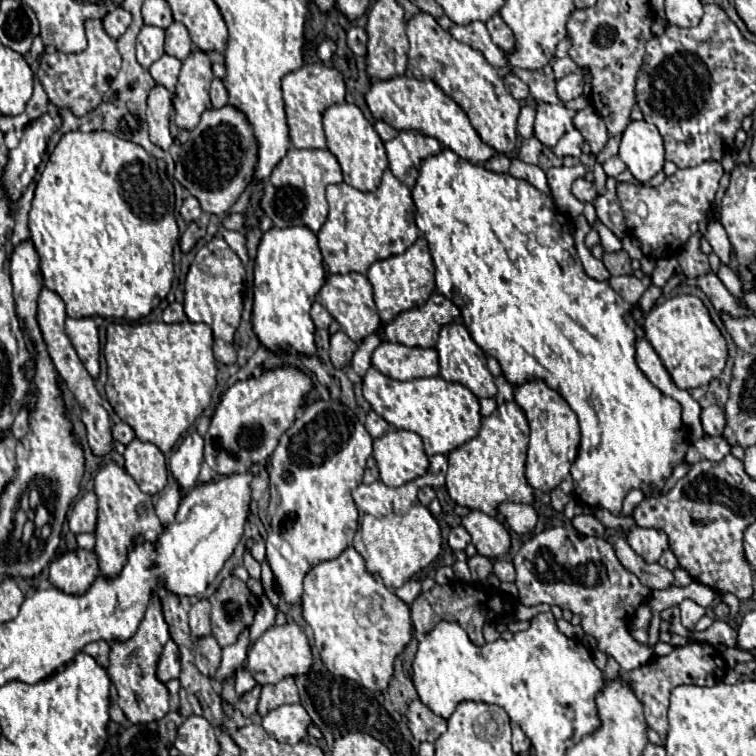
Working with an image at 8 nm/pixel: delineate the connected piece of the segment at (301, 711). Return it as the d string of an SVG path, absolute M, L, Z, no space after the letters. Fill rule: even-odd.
M283 704L263 716L263 728L269 736L285 744L297 744L307 736L311 718L301 704Z

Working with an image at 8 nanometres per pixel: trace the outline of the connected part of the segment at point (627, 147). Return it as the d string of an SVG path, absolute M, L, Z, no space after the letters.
M645 120L631 122L619 144L619 158L637 180L651 180L665 164L665 146L657 128Z

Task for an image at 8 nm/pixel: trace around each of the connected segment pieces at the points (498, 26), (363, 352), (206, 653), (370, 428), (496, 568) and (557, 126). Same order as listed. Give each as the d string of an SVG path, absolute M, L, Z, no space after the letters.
M495 14L493 18L487 20L487 30L489 30L493 42L495 42L505 54L513 54L513 52L515 52L513 32L511 32L511 28L503 22L503 18L501 18L499 14Z
M371 334L371 336L367 336L367 338L361 342L359 350L355 352L355 356L353 356L353 360L351 360L351 366L355 368L355 372L357 372L359 376L365 376L367 368L371 366L371 354L373 354L373 350L375 350L381 342L383 342L383 338L381 338L379 334Z
M201 636L195 640L195 664L201 674L213 678L221 662L221 646L213 636Z
M369 410L367 420L365 420L365 428L367 428L367 432L369 432L373 438L379 438L379 436L383 436L383 434L389 430L389 424L387 424L377 412Z
M497 560L493 564L493 574L501 580L501 582L515 582L515 568L509 560Z
M539 104L535 118L535 136L547 148L553 148L557 140L573 126L575 110L563 104Z

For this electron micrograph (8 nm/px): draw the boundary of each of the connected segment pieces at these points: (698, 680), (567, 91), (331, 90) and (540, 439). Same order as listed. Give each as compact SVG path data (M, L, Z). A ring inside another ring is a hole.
M693 642L693 644L685 644L685 646L679 646L679 648L673 648L671 654L667 656L655 656L653 660L649 660L649 664L641 666L641 668L635 668L631 672L623 672L621 678L627 680L637 698L641 700L643 708L645 708L645 720L647 724L659 732L661 738L665 738L667 734L667 728L669 728L669 722L667 722L667 710L669 710L669 696L671 696L671 690L677 688L677 686L683 686L683 684L695 684L695 686L715 686L723 680L725 676L725 660L721 656L721 652L711 646L711 644L699 644L699 642Z
M579 72L557 80L557 96L561 102L569 102L581 96L581 92L583 92L583 76Z
M321 62L317 64L303 64L297 72L289 72L283 78L283 100L289 124L289 136L295 148L325 148L325 134L323 134L323 112L333 106L345 102L345 82L339 70L329 68Z
M529 380L525 384L515 386L515 402L523 408L529 426L529 450L527 450L527 482L535 490L551 492L561 480L569 476L569 468L577 456L579 448L579 422L577 414L569 408L563 396L551 390L543 380Z

